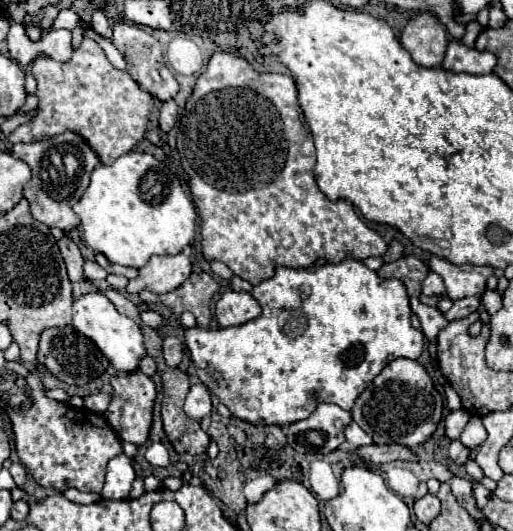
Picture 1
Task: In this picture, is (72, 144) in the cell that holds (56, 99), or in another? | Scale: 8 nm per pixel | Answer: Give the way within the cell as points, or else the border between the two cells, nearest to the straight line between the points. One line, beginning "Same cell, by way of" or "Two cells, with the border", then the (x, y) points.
Two cells, with the border (30, 143), (52, 139), (57, 135), (72, 131), (79, 135), (83, 141), (86, 141), (89, 147), (97, 153), (100, 164)

